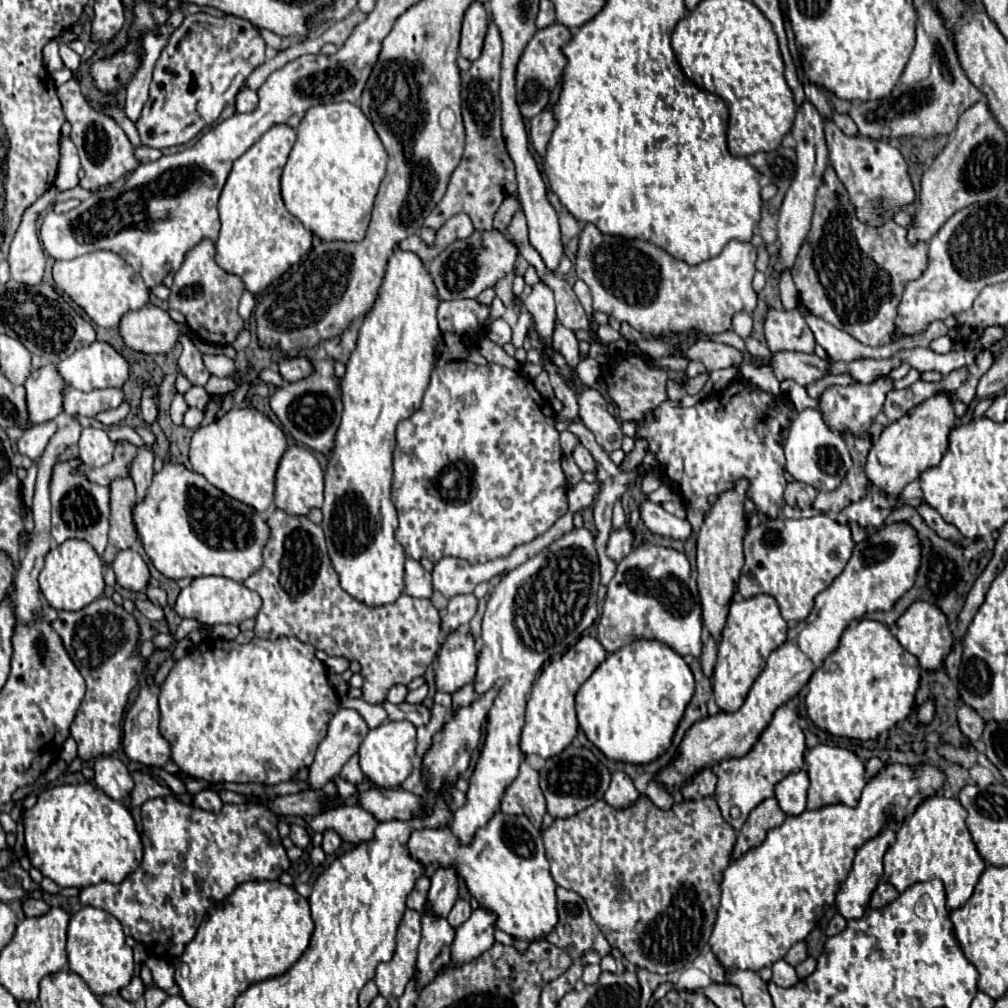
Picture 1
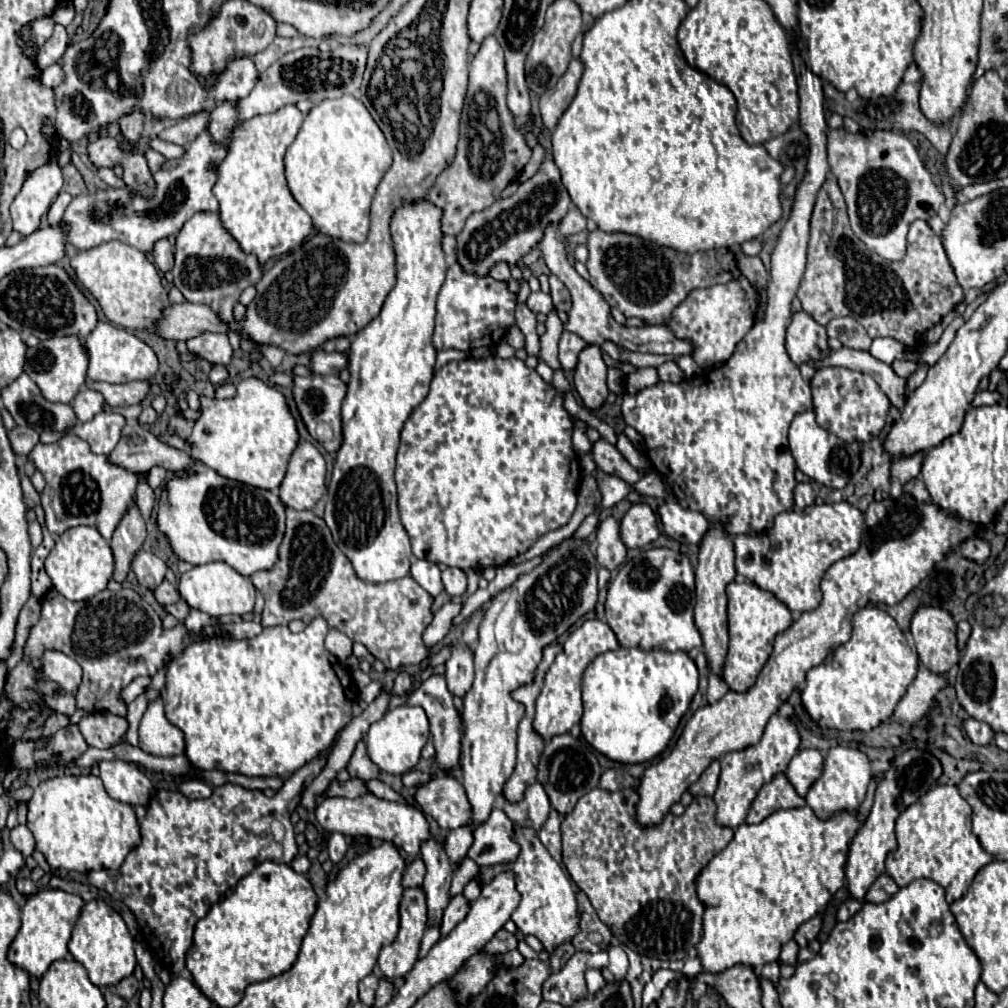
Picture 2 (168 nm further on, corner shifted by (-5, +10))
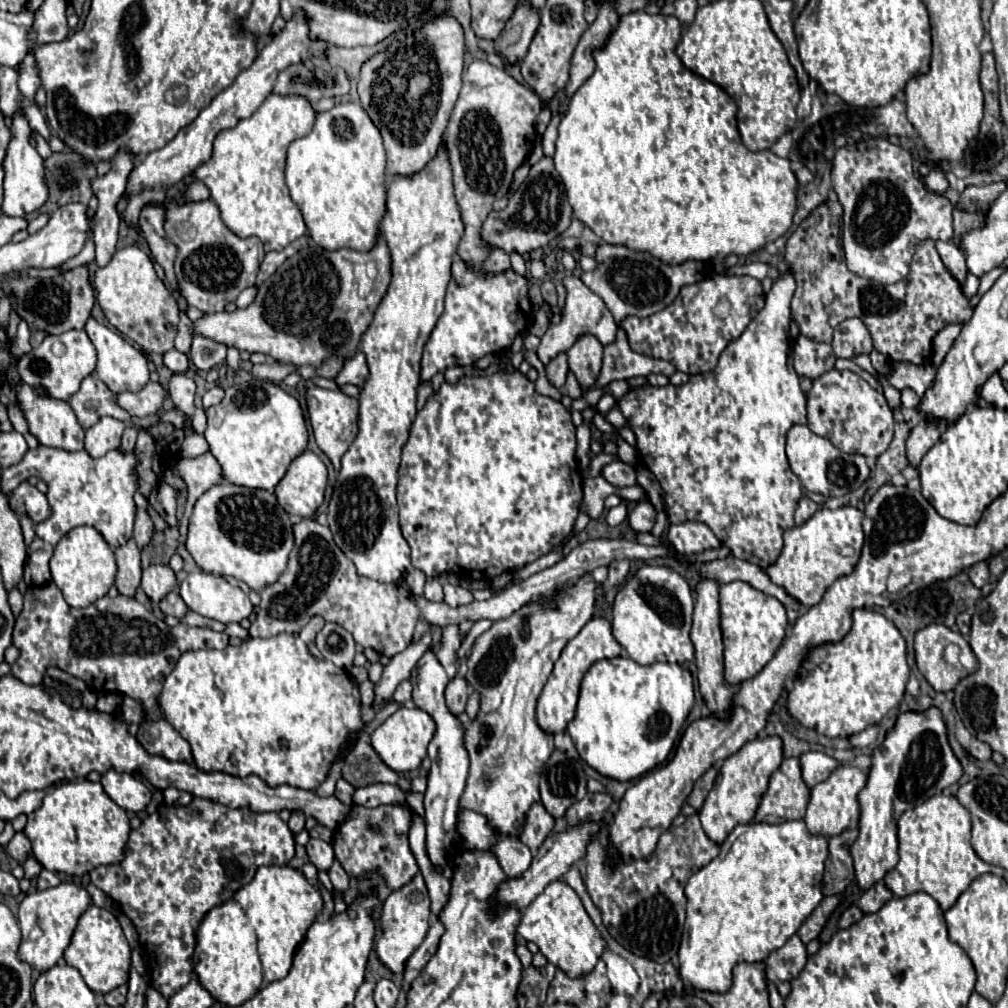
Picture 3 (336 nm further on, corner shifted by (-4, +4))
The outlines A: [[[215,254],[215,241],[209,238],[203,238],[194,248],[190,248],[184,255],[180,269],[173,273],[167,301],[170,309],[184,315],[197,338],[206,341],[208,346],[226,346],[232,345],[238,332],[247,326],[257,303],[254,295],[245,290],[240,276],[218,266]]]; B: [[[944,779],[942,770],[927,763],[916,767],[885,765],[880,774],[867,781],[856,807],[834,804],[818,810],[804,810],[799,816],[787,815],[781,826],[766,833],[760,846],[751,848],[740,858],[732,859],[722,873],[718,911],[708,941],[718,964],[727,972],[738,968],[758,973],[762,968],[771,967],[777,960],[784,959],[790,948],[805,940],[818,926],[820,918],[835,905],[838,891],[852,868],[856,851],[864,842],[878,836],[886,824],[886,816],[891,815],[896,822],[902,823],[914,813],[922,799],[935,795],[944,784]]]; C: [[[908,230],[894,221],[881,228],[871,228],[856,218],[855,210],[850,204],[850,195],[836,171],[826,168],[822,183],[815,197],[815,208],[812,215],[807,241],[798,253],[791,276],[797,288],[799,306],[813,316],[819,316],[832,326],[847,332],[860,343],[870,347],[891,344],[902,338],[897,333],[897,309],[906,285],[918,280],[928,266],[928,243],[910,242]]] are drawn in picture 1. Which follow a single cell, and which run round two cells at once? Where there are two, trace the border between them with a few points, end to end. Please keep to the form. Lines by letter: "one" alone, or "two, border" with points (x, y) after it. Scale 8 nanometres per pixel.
A: two, border (245, 290), (239, 297), (237, 313), (246, 325)
B: one
C: one

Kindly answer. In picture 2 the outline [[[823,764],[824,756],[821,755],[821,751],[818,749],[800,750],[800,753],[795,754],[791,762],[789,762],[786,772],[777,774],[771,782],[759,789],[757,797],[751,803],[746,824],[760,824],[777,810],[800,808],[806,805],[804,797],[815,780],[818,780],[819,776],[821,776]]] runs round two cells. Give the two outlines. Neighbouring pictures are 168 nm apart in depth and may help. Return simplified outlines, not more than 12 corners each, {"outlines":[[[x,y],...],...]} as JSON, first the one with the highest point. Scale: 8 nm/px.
{"outlines":[[[818,749],[795,754],[784,772],[804,798],[822,774]],[[785,774],[759,789],[746,824],[760,824],[777,810],[800,808]]]}

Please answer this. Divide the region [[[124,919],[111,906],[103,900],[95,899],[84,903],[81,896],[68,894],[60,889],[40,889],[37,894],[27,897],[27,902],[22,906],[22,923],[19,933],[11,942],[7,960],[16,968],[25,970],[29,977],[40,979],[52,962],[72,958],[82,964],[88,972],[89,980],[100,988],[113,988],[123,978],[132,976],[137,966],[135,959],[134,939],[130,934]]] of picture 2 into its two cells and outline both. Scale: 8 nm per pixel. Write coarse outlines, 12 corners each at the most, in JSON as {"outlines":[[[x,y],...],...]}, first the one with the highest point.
{"outlines":[[[40,889],[7,960],[40,979],[69,958],[81,896]],[[103,900],[84,903],[70,958],[113,988],[137,966],[124,919]]]}

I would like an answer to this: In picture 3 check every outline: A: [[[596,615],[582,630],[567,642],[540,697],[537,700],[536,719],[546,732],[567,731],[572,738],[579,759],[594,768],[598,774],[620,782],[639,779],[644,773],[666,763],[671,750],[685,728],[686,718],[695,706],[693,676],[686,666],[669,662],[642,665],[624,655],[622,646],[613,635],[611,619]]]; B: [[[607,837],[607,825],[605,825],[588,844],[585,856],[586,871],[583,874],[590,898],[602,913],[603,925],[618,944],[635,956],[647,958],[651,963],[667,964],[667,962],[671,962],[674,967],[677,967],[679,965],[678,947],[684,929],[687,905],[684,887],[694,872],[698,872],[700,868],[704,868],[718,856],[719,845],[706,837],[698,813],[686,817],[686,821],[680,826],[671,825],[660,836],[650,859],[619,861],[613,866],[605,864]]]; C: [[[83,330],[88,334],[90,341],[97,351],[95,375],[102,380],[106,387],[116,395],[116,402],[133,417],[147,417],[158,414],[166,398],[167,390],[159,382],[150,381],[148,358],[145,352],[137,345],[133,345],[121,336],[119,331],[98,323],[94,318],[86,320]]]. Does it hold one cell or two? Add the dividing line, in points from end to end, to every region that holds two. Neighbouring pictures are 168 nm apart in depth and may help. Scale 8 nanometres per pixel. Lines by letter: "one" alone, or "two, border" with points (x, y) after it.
A: two, border (623, 654), (598, 659), (585, 672), (579, 686), (575, 712), (566, 730)
B: one
C: two, border (149, 381), (138, 391), (123, 391), (116, 395)

